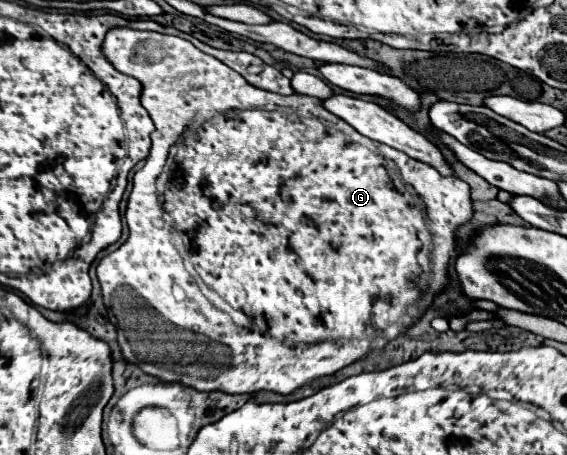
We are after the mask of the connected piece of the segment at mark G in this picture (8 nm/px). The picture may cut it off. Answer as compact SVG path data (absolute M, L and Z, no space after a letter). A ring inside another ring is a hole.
M112 27L106 33L100 49L102 49L104 57L112 63L112 67L116 71L120 71L124 75L130 75L130 77L140 81L140 85L142 85L140 101L142 101L144 109L148 111L148 115L154 119L154 125L156 125L156 131L152 133L150 155L146 159L146 165L134 175L134 187L132 187L132 193L130 193L130 199L128 199L126 223L128 223L130 235L128 235L126 243L122 243L116 251L108 253L98 263L98 269L96 269L98 281L102 285L104 305L106 305L110 321L118 327L118 343L120 343L120 349L122 349L126 361L136 363L136 365L146 363L148 367L140 367L140 369L144 369L150 375L154 375L154 367L156 367L156 369L162 369L162 371L168 371L168 373L182 375L186 379L210 379L210 375L208 375L210 373L210 363L208 363L208 357L204 357L204 351L208 351L208 345L216 345L216 362L218 361L218 355L220 355L220 361L228 363L228 367L218 371L214 381L202 381L202 385L198 385L198 389L206 389L206 391L216 389L216 391L224 391L224 393L276 391L276 393L282 393L282 395L290 395L292 391L304 387L306 383L312 383L316 379L332 375L338 369L362 359L366 353L378 351L380 343L378 343L378 339L372 339L372 337L378 337L380 331L386 329L388 325L400 323L400 319L402 319L401 322L404 326L413 324L419 318L411 318L408 311L414 309L414 307L419 307L421 315L423 315L424 311L433 303L430 300L431 297L441 293L449 285L448 268L452 263L452 259L456 257L458 249L460 249L458 231L460 231L462 225L470 223L472 217L474 217L474 207L472 207L472 197L470 197L468 183L464 183L458 177L442 177L434 167L428 167L426 163L420 163L420 161L408 157L402 151L396 151L388 145L382 145L380 142L360 135L346 121L342 121L340 117L336 117L334 113L324 109L324 105L318 103L318 99L312 99L312 97L306 97L306 95L300 95L300 93L282 97L282 95L262 91L254 85L246 83L246 79L242 75L238 75L236 71L232 71L230 67L226 67L224 63L214 59L212 55L202 53L200 49L196 49L186 39L156 33L156 31L138 31L138 29L130 29L130 27ZM328 121L336 123L340 131L336 131L334 125L328 123ZM348 135L352 137L354 143L350 141ZM162 167L164 167L166 183L164 183L164 191L162 191L162 199L160 199L160 193L156 191L154 181L162 173ZM170 213L194 213L194 229L204 231L204 235L210 239L208 251L204 249L204 251L200 251L200 255L192 255L192 247L188 247L188 261L185 262L182 237L176 235L174 241L174 230L176 229L173 228L174 221L172 221ZM190 259L200 259L200 263L196 263L196 267L194 267Z

